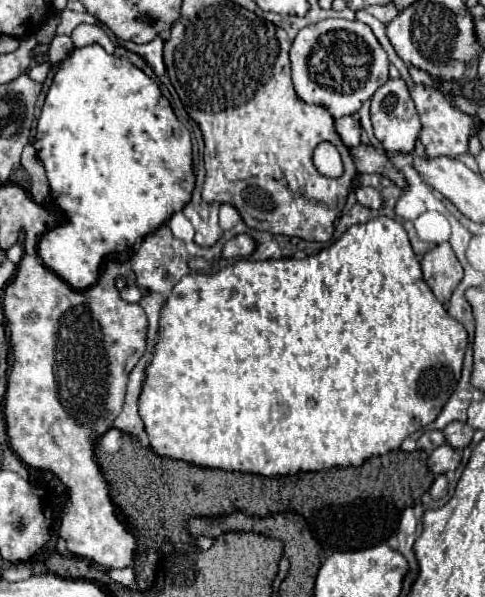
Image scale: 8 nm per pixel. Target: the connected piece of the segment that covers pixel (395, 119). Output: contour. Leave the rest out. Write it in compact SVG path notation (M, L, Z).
M389 79L383 87L375 91L371 99L371 123L375 137L381 141L387 157L395 157L397 153L409 155L415 149L415 141L421 131L421 121L403 79Z

